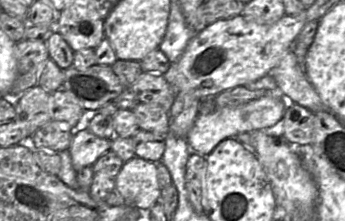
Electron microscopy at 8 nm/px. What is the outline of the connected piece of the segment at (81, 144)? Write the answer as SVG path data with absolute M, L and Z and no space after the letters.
M88 128L75 133L69 148L73 167L79 171L85 166L92 166L97 159L110 150L111 139L100 138Z

